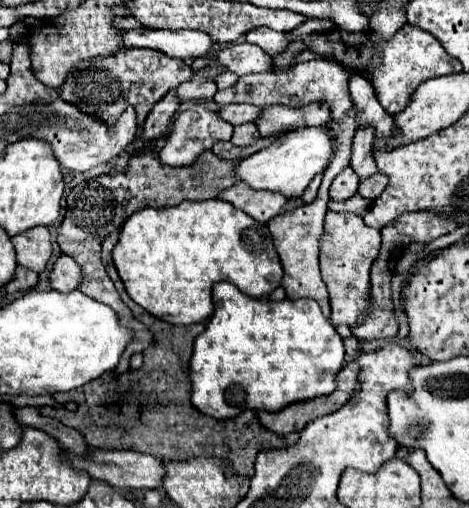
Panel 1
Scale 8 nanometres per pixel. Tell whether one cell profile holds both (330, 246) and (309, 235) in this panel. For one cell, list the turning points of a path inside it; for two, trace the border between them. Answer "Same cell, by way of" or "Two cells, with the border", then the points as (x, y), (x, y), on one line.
Two cells, with the border (328, 210), (324, 218), (324, 233), (320, 242), (319, 259), (320, 272), (329, 290), (332, 311), (330, 320)

